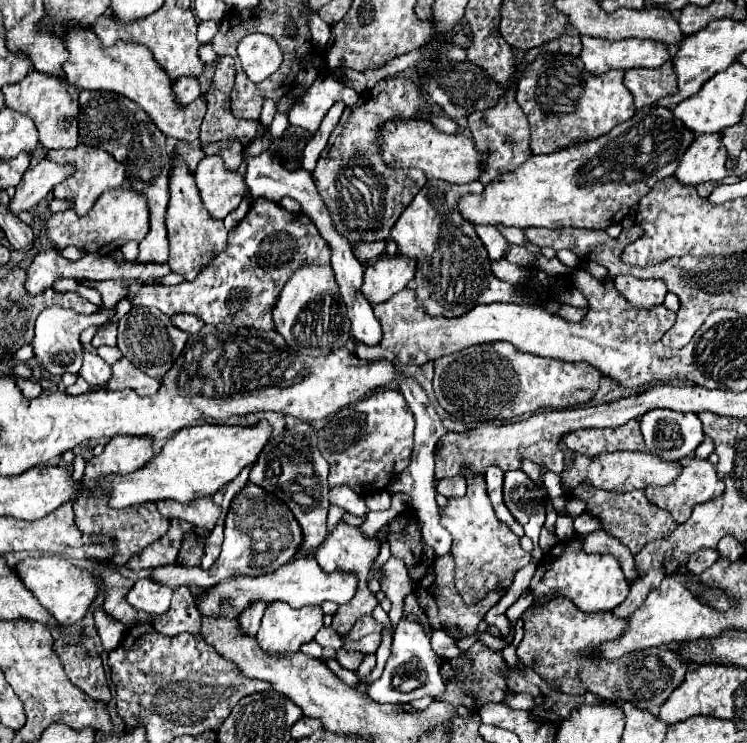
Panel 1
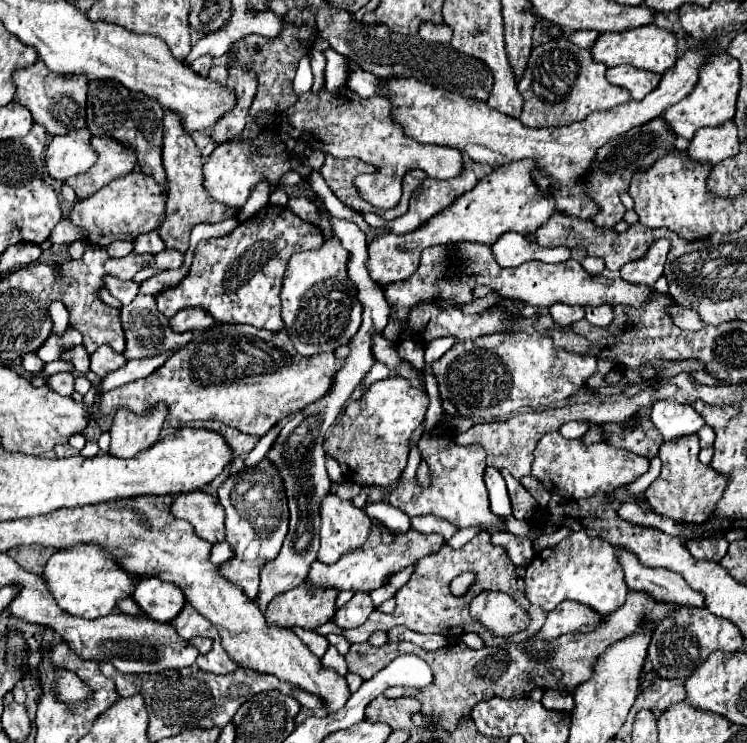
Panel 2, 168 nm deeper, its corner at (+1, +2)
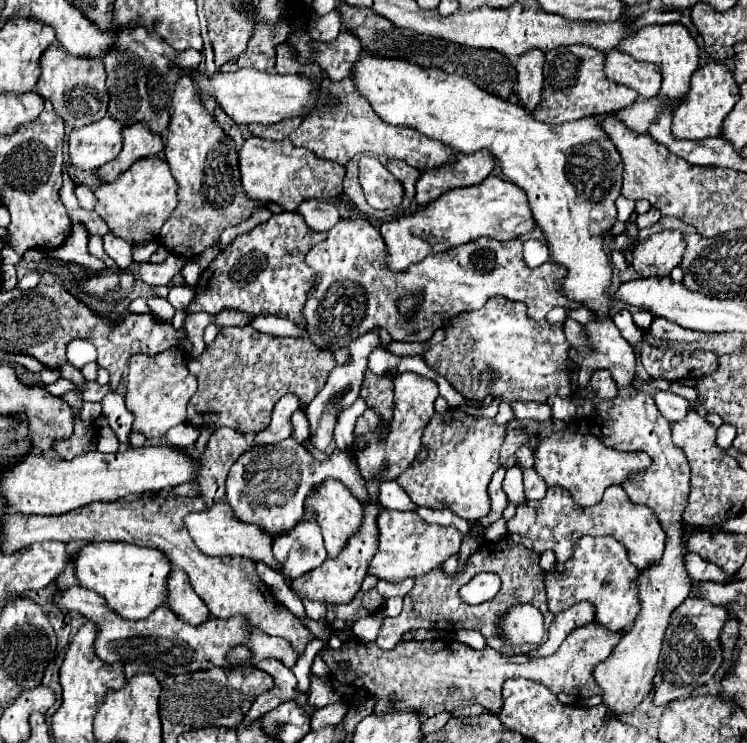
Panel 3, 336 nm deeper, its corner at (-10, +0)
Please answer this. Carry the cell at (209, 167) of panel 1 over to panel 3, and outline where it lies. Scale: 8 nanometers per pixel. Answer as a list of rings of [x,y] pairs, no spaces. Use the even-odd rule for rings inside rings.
[[[248,138],[240,150],[240,172],[242,186],[252,200],[276,202],[282,210],[296,212],[304,200],[316,198],[328,202],[342,194],[344,166],[316,158],[308,148],[298,148],[290,140],[264,140],[264,138]]]

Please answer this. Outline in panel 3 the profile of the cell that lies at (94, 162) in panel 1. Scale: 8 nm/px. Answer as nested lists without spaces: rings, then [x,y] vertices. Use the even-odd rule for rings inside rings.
[[[140,120],[128,128],[124,128],[124,148],[122,152],[108,164],[98,170],[102,182],[116,180],[124,170],[132,166],[132,162],[148,156],[156,156],[164,150],[164,138],[160,134],[150,132],[148,122]]]

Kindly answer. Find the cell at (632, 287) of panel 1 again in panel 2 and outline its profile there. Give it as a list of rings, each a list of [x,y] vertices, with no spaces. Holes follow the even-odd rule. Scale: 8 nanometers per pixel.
[[[667,238],[657,240],[649,248],[645,258],[631,262],[631,264],[625,264],[619,270],[621,278],[625,282],[637,284],[637,286],[653,286],[657,282],[657,278],[663,274],[663,262],[665,262],[667,252],[669,252],[669,240]]]

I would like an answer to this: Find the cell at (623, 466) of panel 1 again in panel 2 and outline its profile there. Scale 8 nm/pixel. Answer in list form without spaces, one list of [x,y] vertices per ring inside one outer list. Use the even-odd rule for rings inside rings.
[[[551,432],[545,434],[535,448],[531,474],[539,478],[551,494],[557,494],[563,500],[581,500],[581,498],[591,498],[599,490],[611,492],[619,486],[627,486],[635,482],[639,476],[643,476],[647,470],[649,470],[649,460],[645,456],[615,448],[605,442],[585,448],[581,446],[579,440],[565,440],[557,432]]]

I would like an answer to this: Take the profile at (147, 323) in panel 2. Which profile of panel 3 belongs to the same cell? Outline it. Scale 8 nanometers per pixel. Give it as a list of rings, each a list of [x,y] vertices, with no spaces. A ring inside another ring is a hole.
[[[150,298],[148,300],[148,306],[150,306],[154,318],[172,320],[172,316],[174,316],[174,308],[170,306],[170,302],[166,298]]]

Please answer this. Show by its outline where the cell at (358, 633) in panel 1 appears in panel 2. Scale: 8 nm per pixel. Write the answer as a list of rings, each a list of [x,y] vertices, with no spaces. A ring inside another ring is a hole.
[[[481,532],[459,550],[453,550],[453,548],[449,548],[445,544],[445,546],[441,546],[439,552],[421,558],[415,564],[415,572],[413,572],[411,580],[395,594],[395,600],[397,600],[395,610],[391,614],[383,614],[379,610],[373,610],[363,626],[353,628],[353,630],[345,630],[343,636],[347,638],[349,644],[365,642],[375,630],[389,630],[389,628],[401,624],[401,626],[405,626],[409,630],[417,628],[417,632],[421,632],[421,634],[441,634],[441,636],[447,636],[447,638],[457,638],[457,636],[461,636],[465,632],[477,632],[477,634],[481,634],[485,646],[487,644],[499,646],[499,644],[519,642],[519,640],[525,640],[525,636],[529,638],[529,628],[525,628],[521,632],[521,636],[519,634],[511,634],[507,638],[503,638],[503,636],[495,638],[483,624],[475,622],[469,616],[469,602],[471,602],[473,594],[479,594],[479,590],[485,590],[485,572],[487,572],[487,590],[509,594],[527,612],[527,608],[525,608],[527,598],[523,594],[523,576],[525,576],[523,568],[517,568],[509,560],[507,550],[503,546],[491,544],[491,536]],[[463,572],[473,572],[477,576],[475,578],[475,588],[471,586],[463,596],[453,596],[451,594],[451,582],[453,582],[453,578],[457,578]],[[485,630],[487,630],[487,634],[485,634]]]

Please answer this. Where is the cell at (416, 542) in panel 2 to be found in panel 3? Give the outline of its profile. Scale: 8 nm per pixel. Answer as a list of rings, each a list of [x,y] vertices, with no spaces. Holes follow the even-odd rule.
[[[384,508],[378,516],[378,550],[370,562],[370,574],[388,582],[402,582],[406,578],[422,576],[442,566],[460,548],[462,534],[454,526],[426,524],[416,512],[398,512]]]

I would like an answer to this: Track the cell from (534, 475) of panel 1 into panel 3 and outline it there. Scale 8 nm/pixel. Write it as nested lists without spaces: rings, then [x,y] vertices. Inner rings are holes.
[[[530,468],[524,472],[524,494],[528,500],[540,500],[546,494],[546,482]]]

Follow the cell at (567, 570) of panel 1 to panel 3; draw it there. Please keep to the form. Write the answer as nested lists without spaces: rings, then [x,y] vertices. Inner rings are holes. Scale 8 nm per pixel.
[[[584,536],[576,542],[574,556],[564,564],[556,564],[556,570],[546,574],[548,606],[554,614],[558,614],[576,602],[586,600],[596,608],[596,620],[594,620],[596,624],[612,632],[624,632],[626,628],[632,626],[640,610],[638,590],[634,584],[636,576],[638,570],[634,564],[630,564],[628,552],[620,542],[612,540],[610,536],[606,538]]]

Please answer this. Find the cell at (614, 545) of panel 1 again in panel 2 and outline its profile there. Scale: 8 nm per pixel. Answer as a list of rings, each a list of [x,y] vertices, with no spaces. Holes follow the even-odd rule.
[[[615,546],[615,554],[625,572],[625,582],[631,590],[649,592],[653,594],[653,598],[673,602],[673,604],[691,604],[699,608],[703,606],[701,594],[697,594],[695,590],[689,590],[687,582],[679,574],[673,574],[665,568],[649,568],[641,564],[633,556],[633,552],[621,546]]]

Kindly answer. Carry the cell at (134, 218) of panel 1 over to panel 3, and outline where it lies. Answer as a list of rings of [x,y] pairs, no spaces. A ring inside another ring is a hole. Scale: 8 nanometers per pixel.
[[[150,156],[136,160],[124,174],[120,174],[114,182],[102,182],[96,190],[96,212],[108,224],[110,232],[118,238],[138,244],[140,240],[154,240],[162,228],[162,224],[174,212],[176,200],[176,180],[170,174],[168,162],[160,156]]]

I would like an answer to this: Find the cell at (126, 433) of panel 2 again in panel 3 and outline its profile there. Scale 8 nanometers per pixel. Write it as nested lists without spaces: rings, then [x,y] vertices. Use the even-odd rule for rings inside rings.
[[[168,348],[156,356],[134,354],[130,358],[126,406],[134,414],[134,432],[144,434],[150,442],[160,440],[172,426],[186,422],[186,406],[196,392],[196,376],[188,372],[188,354],[180,348]]]

